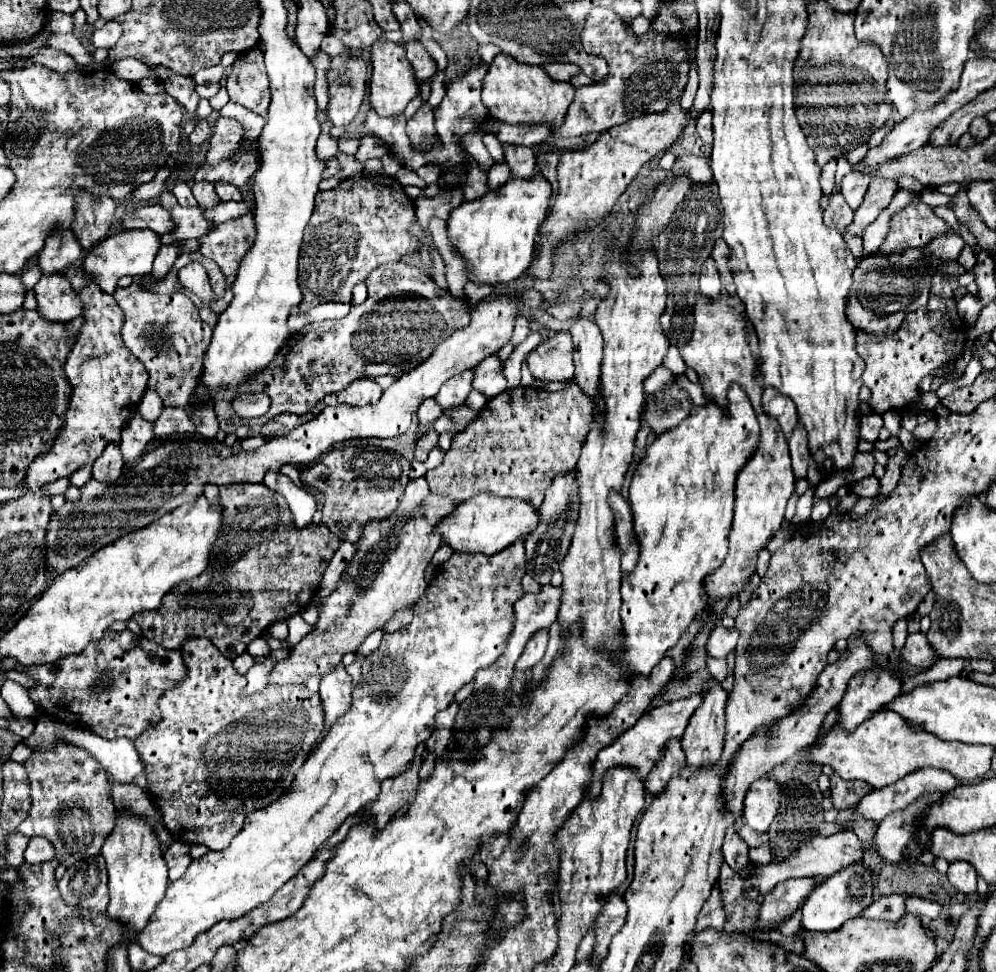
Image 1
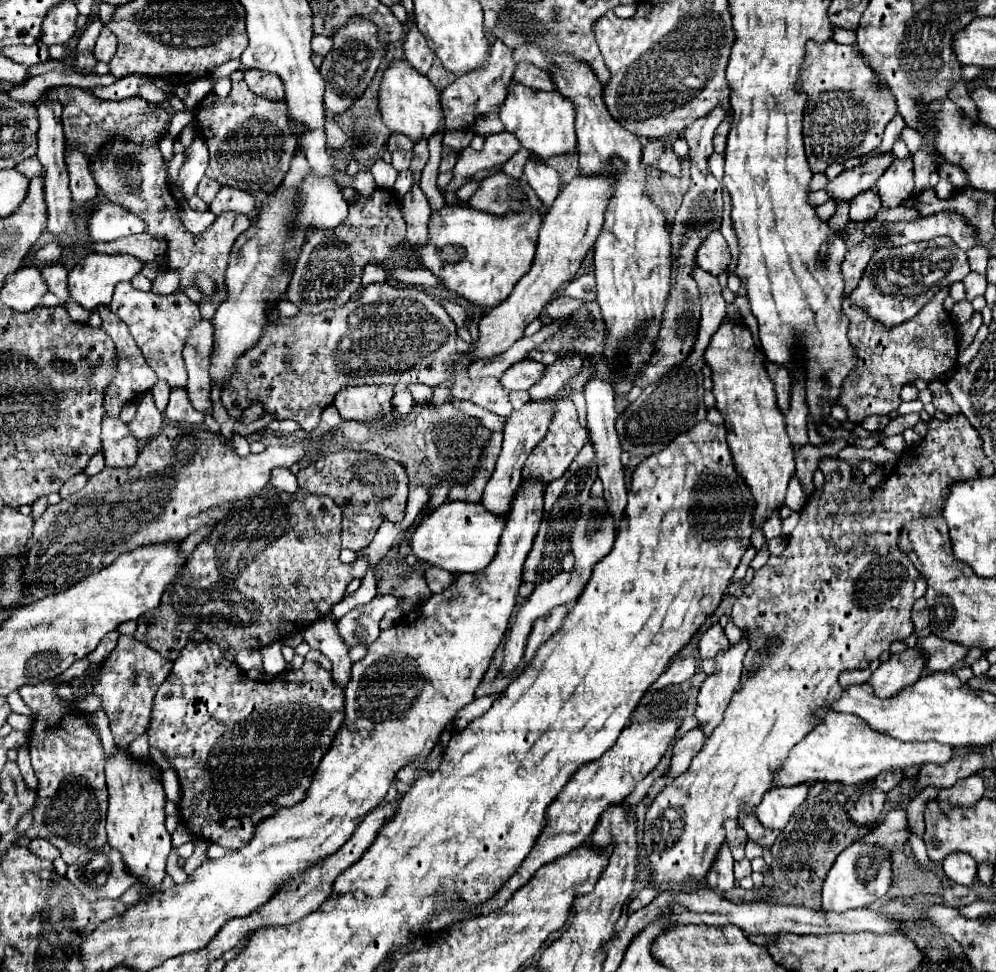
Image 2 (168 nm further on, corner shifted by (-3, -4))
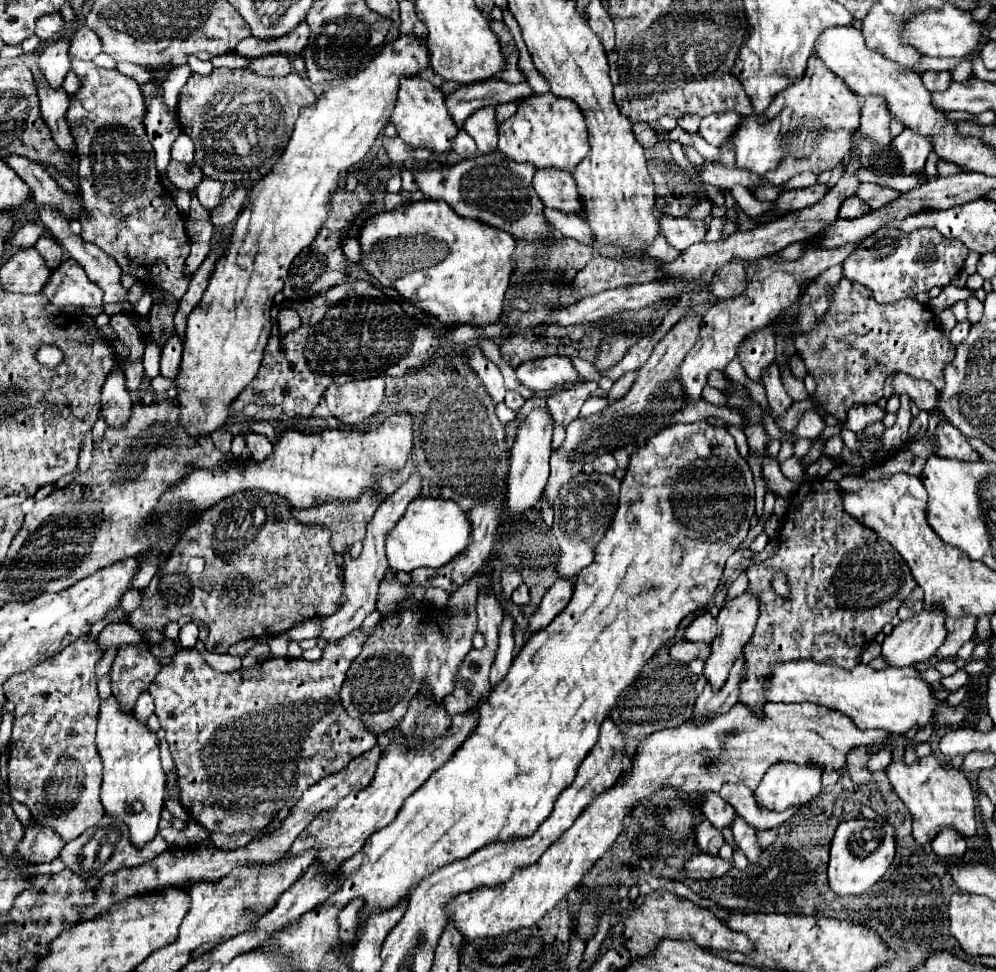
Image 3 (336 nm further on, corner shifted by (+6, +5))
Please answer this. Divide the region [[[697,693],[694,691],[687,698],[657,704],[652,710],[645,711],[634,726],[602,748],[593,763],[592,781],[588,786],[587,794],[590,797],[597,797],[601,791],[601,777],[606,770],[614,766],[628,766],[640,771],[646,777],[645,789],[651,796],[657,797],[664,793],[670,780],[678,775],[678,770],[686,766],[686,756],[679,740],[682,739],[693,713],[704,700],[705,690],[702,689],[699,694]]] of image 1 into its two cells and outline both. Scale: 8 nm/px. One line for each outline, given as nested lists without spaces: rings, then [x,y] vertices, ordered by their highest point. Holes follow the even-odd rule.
[[[702,689],[699,694],[697,693],[697,691],[694,691],[687,698],[657,704],[652,710],[645,711],[634,726],[625,730],[614,742],[602,748],[593,763],[592,781],[588,786],[587,794],[590,797],[597,797],[601,791],[601,777],[606,770],[614,766],[632,767],[647,777],[649,772],[655,768],[657,761],[664,757],[668,745],[674,740],[682,739],[690,718],[692,718],[695,710],[701,706],[705,697],[705,690]]]
[[[674,740],[668,745],[668,750],[665,750],[664,757],[657,761],[655,768],[646,777],[646,792],[654,797],[660,796],[683,766],[686,766],[685,753],[683,753],[680,741]]]

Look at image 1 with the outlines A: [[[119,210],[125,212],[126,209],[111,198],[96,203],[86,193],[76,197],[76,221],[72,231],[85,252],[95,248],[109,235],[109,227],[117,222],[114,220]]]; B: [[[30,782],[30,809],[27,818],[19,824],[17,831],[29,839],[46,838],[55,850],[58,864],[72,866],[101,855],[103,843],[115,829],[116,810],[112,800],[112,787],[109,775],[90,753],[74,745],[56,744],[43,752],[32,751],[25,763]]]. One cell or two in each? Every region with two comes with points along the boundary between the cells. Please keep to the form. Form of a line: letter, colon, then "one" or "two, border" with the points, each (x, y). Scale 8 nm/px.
A: one
B: one

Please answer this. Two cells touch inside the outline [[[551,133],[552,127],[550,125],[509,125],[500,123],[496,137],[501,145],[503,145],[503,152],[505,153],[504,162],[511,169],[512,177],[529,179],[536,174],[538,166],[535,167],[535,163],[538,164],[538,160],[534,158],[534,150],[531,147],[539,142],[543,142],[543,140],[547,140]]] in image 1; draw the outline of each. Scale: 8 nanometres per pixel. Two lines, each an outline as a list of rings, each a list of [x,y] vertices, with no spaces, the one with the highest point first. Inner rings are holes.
[[[500,123],[496,137],[502,144],[517,144],[533,147],[543,140],[547,140],[552,133],[550,125],[509,125]]]
[[[502,144],[505,153],[504,162],[511,169],[512,177],[529,179],[536,174],[538,160],[534,158],[534,150],[528,146],[517,144]]]

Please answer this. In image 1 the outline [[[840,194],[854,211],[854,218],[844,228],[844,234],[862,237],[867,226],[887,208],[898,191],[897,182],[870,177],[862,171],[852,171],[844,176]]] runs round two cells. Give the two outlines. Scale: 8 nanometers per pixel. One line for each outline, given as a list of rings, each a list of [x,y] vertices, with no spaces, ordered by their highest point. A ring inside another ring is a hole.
[[[852,171],[841,180],[840,194],[844,196],[847,204],[855,211],[868,192],[871,177],[862,171]]]
[[[871,177],[868,192],[865,193],[859,207],[854,211],[851,223],[844,228],[844,234],[862,237],[867,226],[875,222],[883,209],[889,206],[898,189],[897,182]]]

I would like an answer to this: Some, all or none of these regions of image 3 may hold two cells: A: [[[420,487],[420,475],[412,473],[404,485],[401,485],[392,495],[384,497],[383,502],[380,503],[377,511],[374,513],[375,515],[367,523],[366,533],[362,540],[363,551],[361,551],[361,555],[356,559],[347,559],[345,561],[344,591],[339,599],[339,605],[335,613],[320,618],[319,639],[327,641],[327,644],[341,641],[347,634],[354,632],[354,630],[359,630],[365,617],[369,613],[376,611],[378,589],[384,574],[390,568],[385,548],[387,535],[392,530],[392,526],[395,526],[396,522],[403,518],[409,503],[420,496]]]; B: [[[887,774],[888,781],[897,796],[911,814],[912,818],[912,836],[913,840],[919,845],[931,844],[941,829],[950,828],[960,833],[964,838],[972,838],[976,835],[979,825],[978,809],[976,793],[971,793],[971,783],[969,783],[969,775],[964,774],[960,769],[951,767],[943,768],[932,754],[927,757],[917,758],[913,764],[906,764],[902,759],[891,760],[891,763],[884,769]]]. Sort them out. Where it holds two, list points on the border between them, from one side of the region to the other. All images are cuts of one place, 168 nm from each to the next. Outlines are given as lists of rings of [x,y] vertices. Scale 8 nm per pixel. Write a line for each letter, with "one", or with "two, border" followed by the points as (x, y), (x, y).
A: one
B: one

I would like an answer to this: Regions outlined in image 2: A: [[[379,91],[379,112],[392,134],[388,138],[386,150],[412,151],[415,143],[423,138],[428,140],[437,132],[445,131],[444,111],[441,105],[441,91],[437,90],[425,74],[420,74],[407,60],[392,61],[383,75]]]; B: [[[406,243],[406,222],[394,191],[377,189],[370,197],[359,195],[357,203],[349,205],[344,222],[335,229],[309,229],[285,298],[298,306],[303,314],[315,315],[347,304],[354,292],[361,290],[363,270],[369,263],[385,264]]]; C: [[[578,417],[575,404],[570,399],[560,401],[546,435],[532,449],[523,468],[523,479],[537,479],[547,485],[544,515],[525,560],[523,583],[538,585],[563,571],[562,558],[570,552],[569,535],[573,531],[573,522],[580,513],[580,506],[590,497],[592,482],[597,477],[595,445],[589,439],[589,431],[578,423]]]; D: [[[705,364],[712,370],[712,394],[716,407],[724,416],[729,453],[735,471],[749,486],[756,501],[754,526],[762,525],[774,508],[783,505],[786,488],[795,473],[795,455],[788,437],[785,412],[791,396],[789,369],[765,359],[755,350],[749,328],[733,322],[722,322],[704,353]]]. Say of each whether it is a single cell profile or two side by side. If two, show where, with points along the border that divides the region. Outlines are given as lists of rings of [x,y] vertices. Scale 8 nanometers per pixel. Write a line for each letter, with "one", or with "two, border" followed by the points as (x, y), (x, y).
A: two, border (392, 133), (395, 131), (403, 133), (415, 142)
B: one
C: two, border (588, 438), (561, 476), (546, 484)
D: two, border (764, 358), (763, 366), (774, 386), (777, 406), (784, 413)

